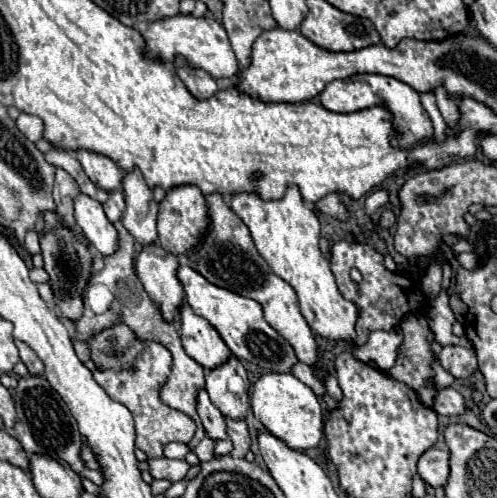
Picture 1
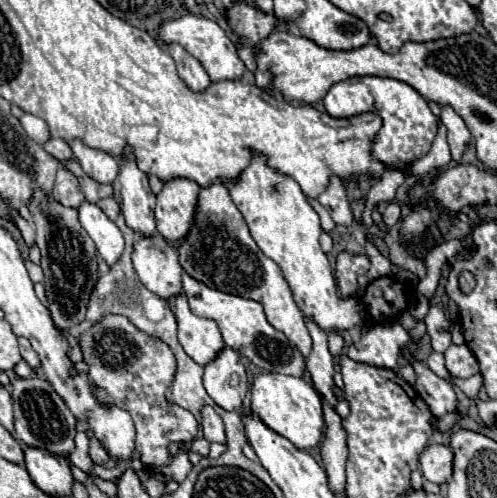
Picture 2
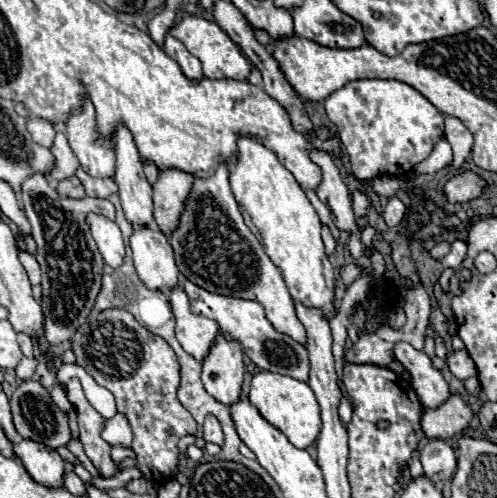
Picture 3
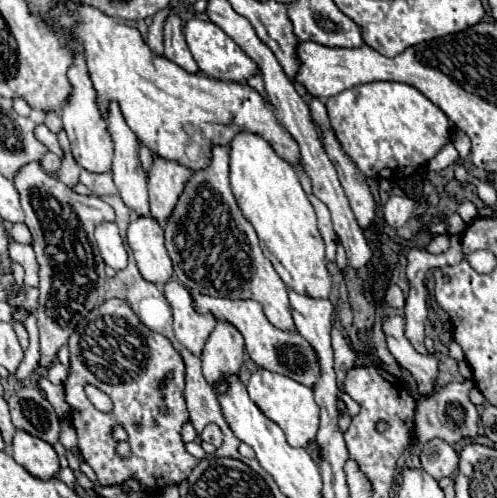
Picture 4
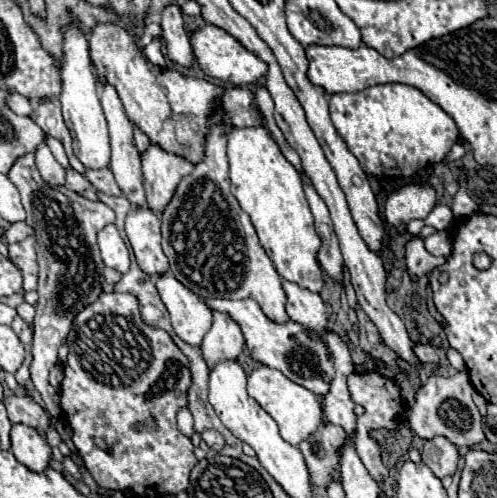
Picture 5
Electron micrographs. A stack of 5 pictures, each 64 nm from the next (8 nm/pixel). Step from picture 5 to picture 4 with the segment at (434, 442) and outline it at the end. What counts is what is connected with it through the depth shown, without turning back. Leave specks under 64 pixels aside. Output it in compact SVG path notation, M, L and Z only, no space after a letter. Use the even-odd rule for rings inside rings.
M434 438L422 446L420 460L422 460L422 468L436 480L444 476L452 476L458 468L456 450L440 438Z

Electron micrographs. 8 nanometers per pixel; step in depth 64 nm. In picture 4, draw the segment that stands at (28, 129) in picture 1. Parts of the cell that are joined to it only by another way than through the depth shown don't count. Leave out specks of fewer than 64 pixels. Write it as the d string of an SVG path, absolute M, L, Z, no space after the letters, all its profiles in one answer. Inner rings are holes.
M44 124L36 126L36 138L38 138L38 140L40 140L48 150L52 150L54 154L58 154L58 158L64 158L64 150L62 150L62 146L58 144L56 134L54 134L54 132L50 132Z

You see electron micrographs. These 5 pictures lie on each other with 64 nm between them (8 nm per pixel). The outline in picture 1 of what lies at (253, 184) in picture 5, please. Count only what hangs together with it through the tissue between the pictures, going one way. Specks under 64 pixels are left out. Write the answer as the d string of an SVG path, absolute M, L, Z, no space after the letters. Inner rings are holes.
M288 186L284 198L280 200L262 200L256 192L238 192L232 194L230 206L248 226L260 256L270 264L272 272L296 290L300 312L310 328L328 340L354 340L358 308L354 302L346 302L336 288L330 262L318 248L320 220L302 200L298 186Z

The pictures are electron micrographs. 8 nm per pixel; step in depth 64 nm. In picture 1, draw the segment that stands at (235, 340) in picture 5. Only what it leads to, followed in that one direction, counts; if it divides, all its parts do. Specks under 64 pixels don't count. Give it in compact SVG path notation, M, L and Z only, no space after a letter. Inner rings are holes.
M236 356L206 372L206 392L212 404L230 418L244 418L248 410L248 376Z

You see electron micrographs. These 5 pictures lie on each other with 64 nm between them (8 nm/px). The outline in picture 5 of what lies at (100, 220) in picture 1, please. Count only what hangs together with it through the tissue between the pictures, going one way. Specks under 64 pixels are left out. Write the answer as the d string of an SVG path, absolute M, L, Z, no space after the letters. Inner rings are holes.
M108 224L98 232L98 246L102 252L102 260L106 266L114 268L120 274L130 270L130 254L128 248L114 224Z

